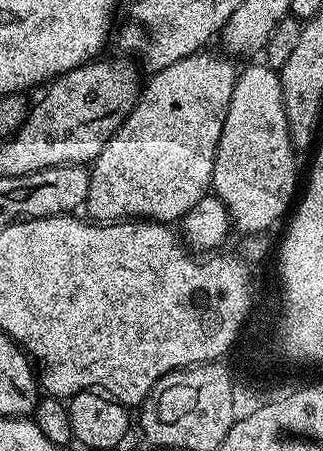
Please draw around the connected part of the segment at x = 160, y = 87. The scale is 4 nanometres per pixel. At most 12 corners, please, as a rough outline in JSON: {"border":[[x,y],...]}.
{"border":[[237,68],[154,73],[90,165],[95,222],[182,221],[211,192]]}

